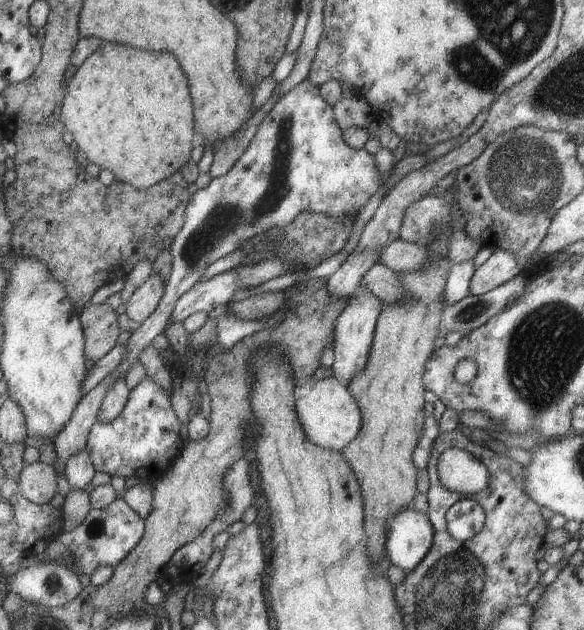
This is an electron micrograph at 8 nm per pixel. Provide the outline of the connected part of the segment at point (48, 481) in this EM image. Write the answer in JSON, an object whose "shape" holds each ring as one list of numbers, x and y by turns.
{"shape":[[41,461,26,464,19,477,22,495,32,503,46,505,57,494,57,472]]}

